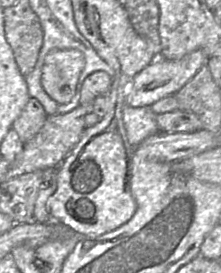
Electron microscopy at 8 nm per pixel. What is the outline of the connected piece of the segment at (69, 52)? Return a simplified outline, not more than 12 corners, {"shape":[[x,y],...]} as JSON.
{"shape":[[77,49],[48,53],[41,83],[70,104],[85,67]]}

